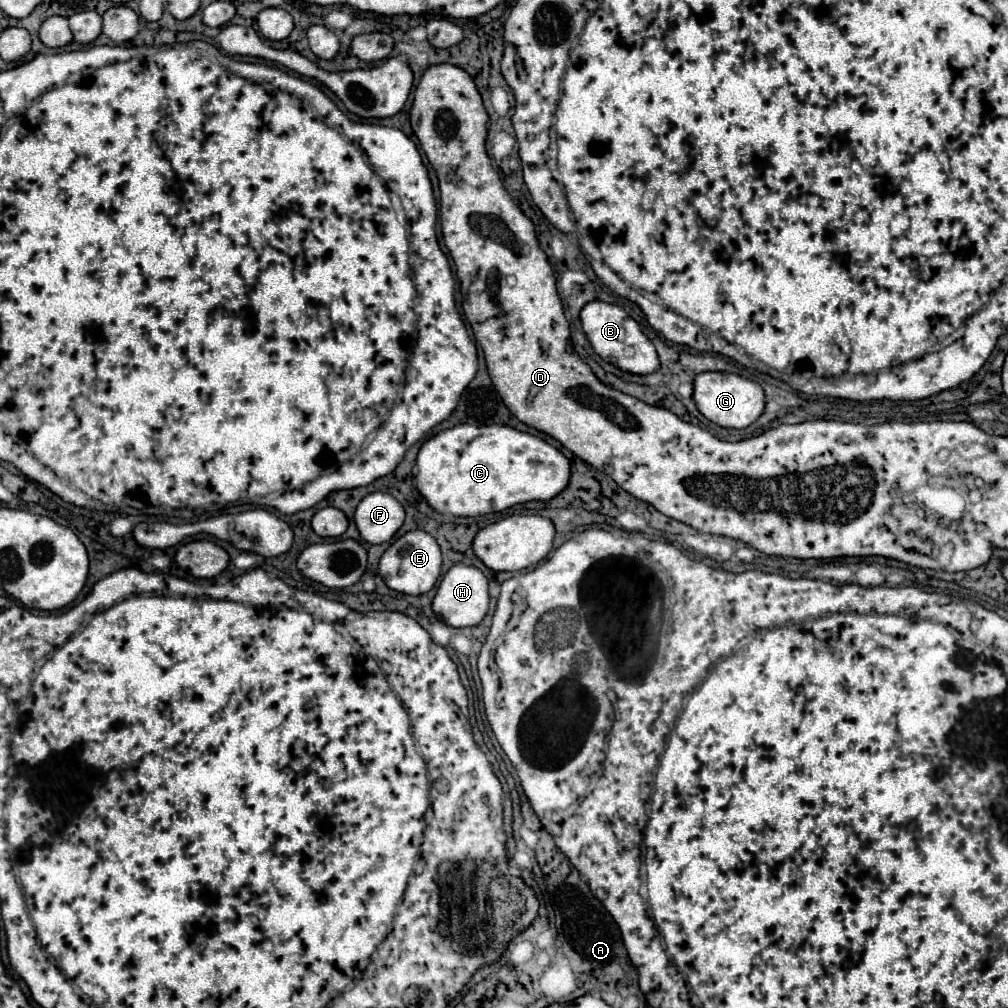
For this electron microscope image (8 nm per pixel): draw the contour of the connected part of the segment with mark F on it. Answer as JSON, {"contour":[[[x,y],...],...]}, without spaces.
{"contour":[[[388,493],[366,495],[354,513],[360,537],[372,545],[390,541],[404,523],[404,507]]]}

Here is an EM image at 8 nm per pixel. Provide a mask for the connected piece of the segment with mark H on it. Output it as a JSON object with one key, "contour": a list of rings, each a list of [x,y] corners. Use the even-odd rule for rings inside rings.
{"contour":[[[452,565],[436,589],[432,611],[450,627],[472,627],[484,619],[484,615],[488,613],[488,605],[490,605],[490,597],[488,597],[486,575],[476,567]]]}

